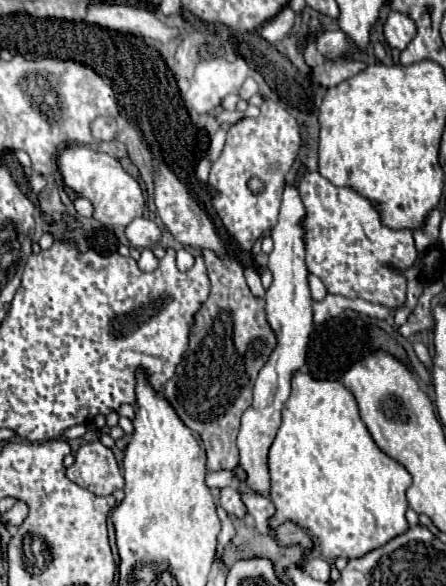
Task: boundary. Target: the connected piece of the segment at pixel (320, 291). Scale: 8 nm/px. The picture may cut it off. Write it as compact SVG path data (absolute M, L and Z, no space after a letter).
M309 273L307 279L309 279L309 287L311 287L311 297L313 297L315 301L321 301L321 299L327 295L325 285L323 285L323 283L319 281L319 277L313 275L313 273Z

